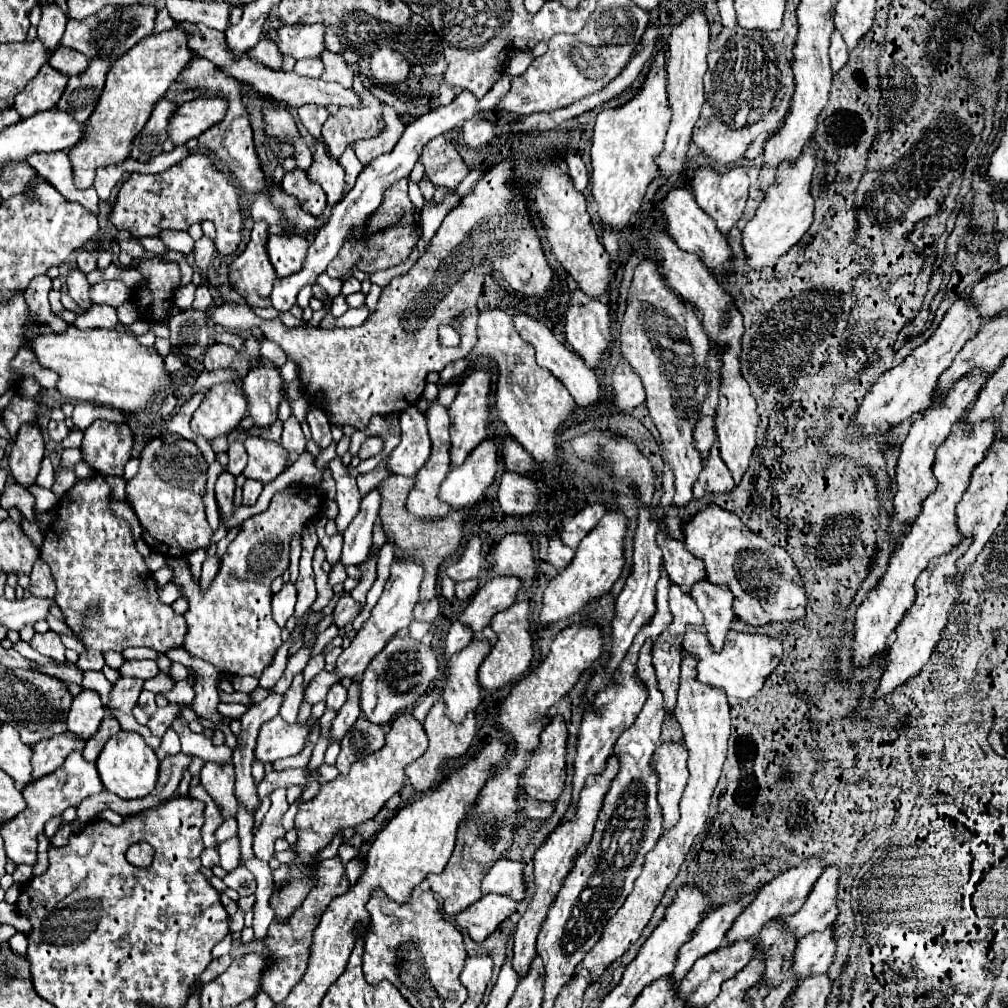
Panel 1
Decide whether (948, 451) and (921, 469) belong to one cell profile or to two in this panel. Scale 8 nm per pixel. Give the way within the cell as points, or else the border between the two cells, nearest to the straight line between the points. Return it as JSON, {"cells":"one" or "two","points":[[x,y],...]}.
{"cells":"two","points":[[927,496],[934,492],[936,488],[936,478],[932,469],[937,450],[949,437],[949,434],[951,434],[953,424]]}

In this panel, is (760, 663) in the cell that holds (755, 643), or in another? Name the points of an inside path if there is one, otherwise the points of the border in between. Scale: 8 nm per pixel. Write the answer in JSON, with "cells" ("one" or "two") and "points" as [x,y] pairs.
{"cells":"one","points":[[758,653]]}

